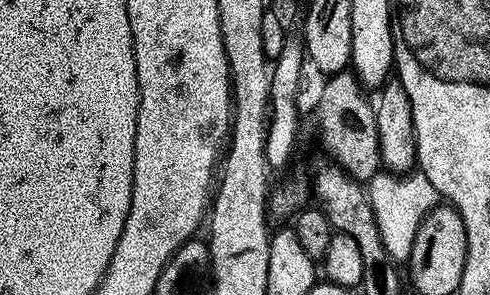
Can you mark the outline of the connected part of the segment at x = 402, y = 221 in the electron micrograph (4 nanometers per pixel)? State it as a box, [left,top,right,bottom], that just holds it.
[366,170,440,264]

